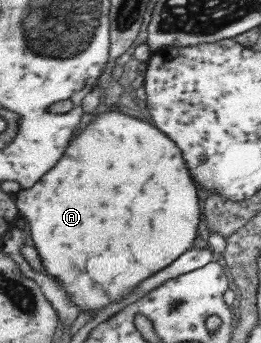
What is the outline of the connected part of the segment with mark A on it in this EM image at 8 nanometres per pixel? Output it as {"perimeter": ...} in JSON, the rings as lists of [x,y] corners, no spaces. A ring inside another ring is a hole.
{"perimeter":[[[114,110],[96,116],[92,122],[90,128],[76,136],[62,162],[46,173],[38,185],[16,194],[17,207],[29,223],[45,272],[72,294],[70,299],[81,312],[92,312],[91,316],[122,300],[146,278],[192,250],[202,214],[198,188],[182,156],[183,150],[165,131]]]}

